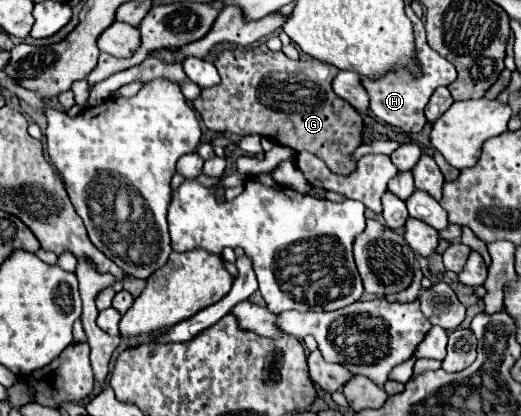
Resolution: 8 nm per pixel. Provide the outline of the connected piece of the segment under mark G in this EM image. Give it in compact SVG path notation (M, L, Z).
M265 43L257 45L257 47L233 47L233 49L223 49L217 53L217 59L213 61L219 75L221 75L221 83L215 87L207 87L201 89L201 95L193 101L193 107L199 111L203 123L207 129L215 131L215 133L235 133L235 135L263 135L273 139L279 145L291 147L293 151L309 151L313 155L317 155L319 159L323 159L327 163L327 167L337 173L337 175L349 175L355 171L355 161L353 161L353 153L355 149L363 143L363 133L365 133L365 123L363 117L343 99L339 99L339 107L337 107L337 95L331 89L331 81L335 79L335 75L339 73L337 69L329 69L325 67L325 75L317 69L319 63L315 61L293 61L287 55L283 55L281 51L271 51Z

